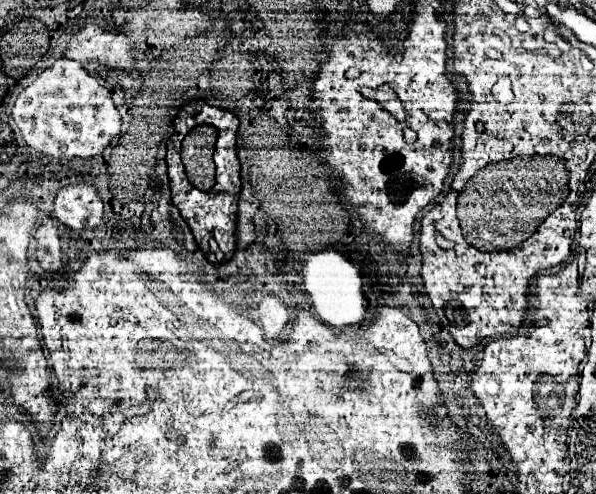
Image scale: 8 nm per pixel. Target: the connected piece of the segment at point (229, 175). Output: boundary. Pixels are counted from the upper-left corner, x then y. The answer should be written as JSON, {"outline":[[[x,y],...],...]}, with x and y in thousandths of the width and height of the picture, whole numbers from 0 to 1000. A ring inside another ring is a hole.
{"outline":[[[326,202],[315,211],[312,227],[299,227],[299,239],[292,243],[292,271],[282,287],[282,360],[285,360],[285,385],[289,385],[289,409],[302,425],[309,449],[326,474],[326,486],[332,490],[336,506],[356,530],[366,538],[369,530],[383,530],[389,514],[396,510],[396,441],[399,441],[399,393],[403,393],[403,328],[396,316],[396,267],[399,267],[399,239],[372,219],[356,219],[342,202]],[[336,247],[356,247],[362,263],[369,263],[369,296],[362,296],[359,328],[362,328],[362,372],[352,389],[339,389],[326,381],[312,352],[302,324],[302,291],[315,263],[326,255],[336,255]]]}

